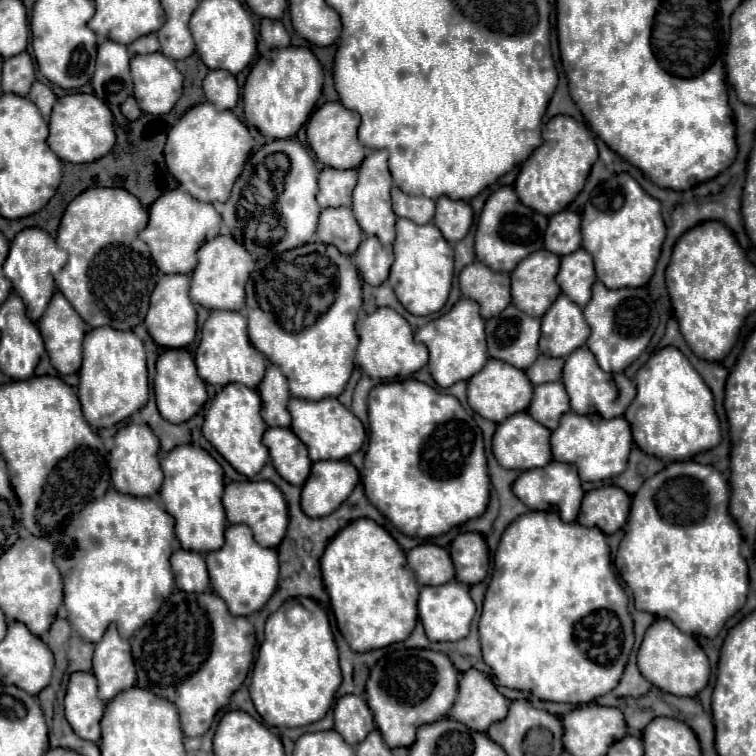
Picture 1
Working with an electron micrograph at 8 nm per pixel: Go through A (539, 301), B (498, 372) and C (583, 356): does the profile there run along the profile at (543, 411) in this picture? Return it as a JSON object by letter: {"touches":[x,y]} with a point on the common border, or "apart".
{"A":"apart","B":{"touches":[531,398]},"C":{"touches":[567,394]}}

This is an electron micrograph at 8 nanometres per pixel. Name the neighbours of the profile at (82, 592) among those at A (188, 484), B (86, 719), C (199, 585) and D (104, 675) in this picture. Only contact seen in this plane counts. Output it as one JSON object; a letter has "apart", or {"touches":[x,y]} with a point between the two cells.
{"A":{"touches":[169,515]},"B":"apart","C":{"touches":[171,568]},"D":{"touches":[117,631]}}

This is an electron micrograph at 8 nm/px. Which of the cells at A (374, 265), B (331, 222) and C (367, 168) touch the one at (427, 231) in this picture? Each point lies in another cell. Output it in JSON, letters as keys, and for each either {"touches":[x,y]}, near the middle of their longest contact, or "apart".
{"A":{"touches":[392,263]},"B":"apart","C":{"touches":[395,231]}}

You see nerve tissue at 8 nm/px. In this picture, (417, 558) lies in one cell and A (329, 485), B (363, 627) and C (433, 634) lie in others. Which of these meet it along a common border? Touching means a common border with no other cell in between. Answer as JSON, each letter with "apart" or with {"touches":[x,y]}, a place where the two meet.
{"A":"apart","B":{"touches":[412,571]},"C":{"touches":[437,585]}}

